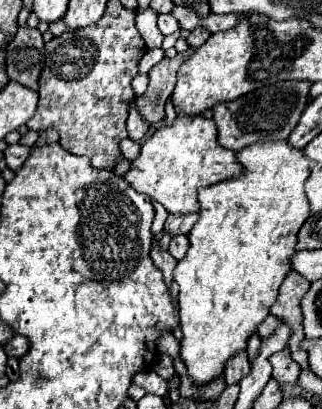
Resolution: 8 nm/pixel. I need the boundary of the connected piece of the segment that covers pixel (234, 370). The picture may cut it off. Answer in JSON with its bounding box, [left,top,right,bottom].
[225,352,251,384]

